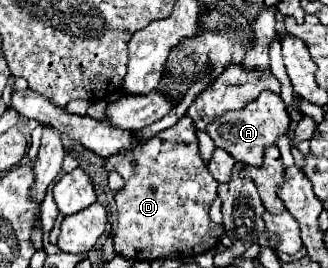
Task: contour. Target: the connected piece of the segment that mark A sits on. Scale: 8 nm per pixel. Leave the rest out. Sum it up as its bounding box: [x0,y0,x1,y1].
[207,91,289,167]

